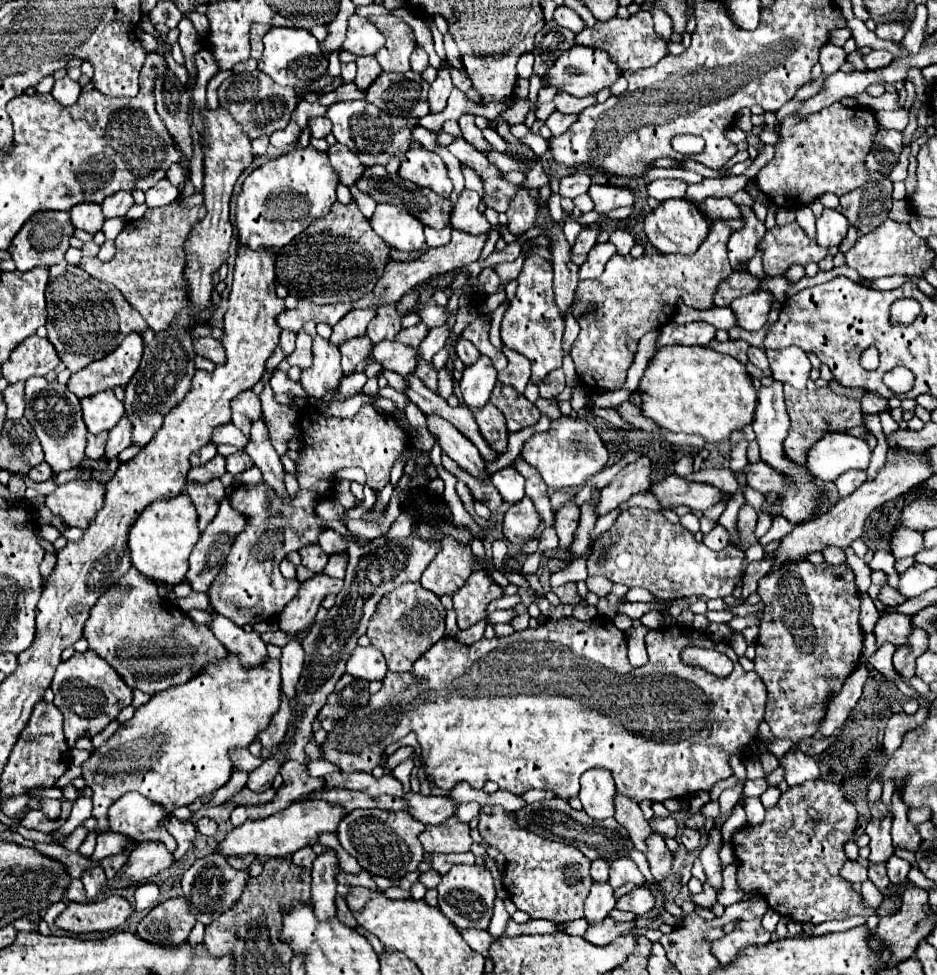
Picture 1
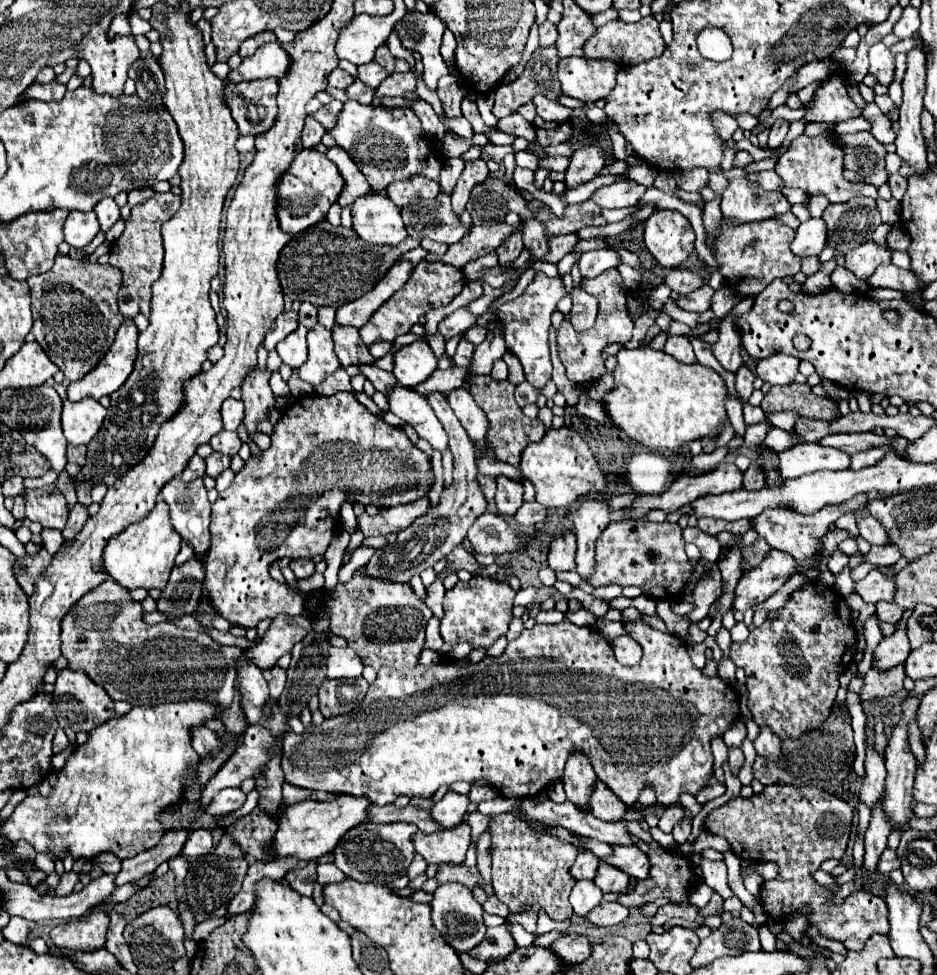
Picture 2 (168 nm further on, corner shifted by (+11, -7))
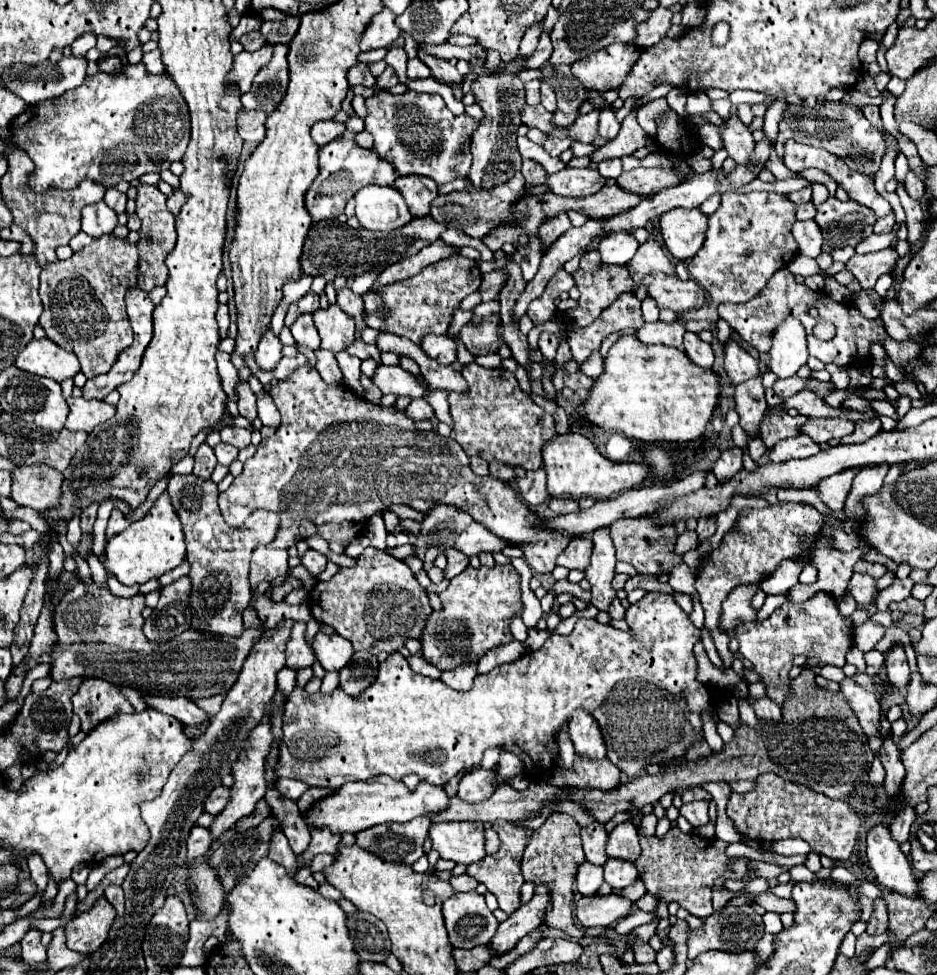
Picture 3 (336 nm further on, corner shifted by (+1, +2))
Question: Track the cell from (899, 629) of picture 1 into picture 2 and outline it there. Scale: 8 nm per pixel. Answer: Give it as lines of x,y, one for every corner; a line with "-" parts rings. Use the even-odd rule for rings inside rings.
912,609
905,611
902,623
898,623
898,631
894,635
882,637
882,641
878,643
878,647
874,651
874,659
872,659
874,669
888,671
888,669
906,661
906,657
910,653
910,643
908,643
908,637
906,637
906,621
912,611

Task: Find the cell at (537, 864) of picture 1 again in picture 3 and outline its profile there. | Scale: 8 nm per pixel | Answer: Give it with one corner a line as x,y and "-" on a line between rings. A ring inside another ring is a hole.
550,814
548,820
538,828
532,830
528,844
524,848
524,858
522,858
522,876
524,882
532,882
534,886
546,886
552,896
553,908
546,915
545,924
550,928
558,928
566,932
568,936
578,938
582,934
580,926
576,926
572,918
572,904
574,904
574,880
578,874
578,868
584,862
584,850
582,850
582,840
580,840
580,826
576,820
568,814

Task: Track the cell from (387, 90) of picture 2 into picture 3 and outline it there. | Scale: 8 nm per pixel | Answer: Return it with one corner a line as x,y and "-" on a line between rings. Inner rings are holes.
412,58
412,60
408,60
408,70
406,70
406,76
408,76
410,80
428,78
428,76
430,76
430,70
428,70
428,66
426,66
420,58

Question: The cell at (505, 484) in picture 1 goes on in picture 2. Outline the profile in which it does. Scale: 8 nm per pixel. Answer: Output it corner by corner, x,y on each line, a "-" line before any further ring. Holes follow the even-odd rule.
500,475
496,489
496,507
504,517
514,517
514,513
524,503
524,485

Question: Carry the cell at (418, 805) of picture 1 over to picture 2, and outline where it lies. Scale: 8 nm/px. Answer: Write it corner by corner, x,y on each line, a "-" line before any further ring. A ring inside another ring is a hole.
448,791
444,795
444,799
440,799
434,807
432,807
432,817
442,825
442,827
456,827
460,823
460,819
464,817
466,809
468,809
468,795
460,795
456,791

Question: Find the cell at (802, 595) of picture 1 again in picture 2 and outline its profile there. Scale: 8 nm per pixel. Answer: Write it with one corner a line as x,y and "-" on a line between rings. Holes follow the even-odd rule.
818,581
798,589
792,599
780,611
770,611
770,617
762,627
752,629
748,639
742,643
730,645
730,659
736,667
746,671
746,687
748,687
748,709
752,719
762,727
768,725
778,737
798,739
802,733
820,727
834,705
836,691
840,687
838,675
848,669
856,653
856,633
850,619
850,609
844,597
832,589
824,587

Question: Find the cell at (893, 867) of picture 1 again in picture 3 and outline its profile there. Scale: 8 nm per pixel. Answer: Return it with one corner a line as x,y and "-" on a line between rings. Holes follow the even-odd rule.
906,806
906,808
902,808
902,814
898,814
898,818
894,818
894,824
890,824
890,834
898,844
908,842
908,832
910,832
914,818
916,818
914,808

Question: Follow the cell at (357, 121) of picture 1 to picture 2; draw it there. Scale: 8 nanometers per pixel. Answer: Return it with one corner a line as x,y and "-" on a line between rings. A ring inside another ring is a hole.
346,101
344,111
338,117
338,125
330,131
336,143
350,153
356,161
372,191
382,193
390,183
408,179
408,175
426,175
428,179
438,181
442,171
442,161
434,147
424,143
424,129
420,119
410,107
404,109
386,109
380,105
362,105
356,101

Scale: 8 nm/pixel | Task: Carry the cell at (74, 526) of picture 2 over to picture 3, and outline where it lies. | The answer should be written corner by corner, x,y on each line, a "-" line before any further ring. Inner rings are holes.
90,550
86,560
88,560
88,564
90,564
90,570
92,570
92,580
94,580
96,584
104,584
104,582
106,582
106,568
100,564
98,556
94,556
94,552

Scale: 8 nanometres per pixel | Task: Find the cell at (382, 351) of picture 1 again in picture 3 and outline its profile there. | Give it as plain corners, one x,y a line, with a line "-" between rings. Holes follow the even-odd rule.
426,334
420,340
420,348
426,352
428,358
436,360
438,364
450,364
450,362
456,360
456,344
448,336

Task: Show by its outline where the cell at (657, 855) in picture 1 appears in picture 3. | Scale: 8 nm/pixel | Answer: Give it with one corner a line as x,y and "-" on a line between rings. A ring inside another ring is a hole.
632,822
618,824
608,834
606,852
608,852
610,858
622,858
622,860
628,860
628,862
636,862
640,858
640,854
642,854
636,826

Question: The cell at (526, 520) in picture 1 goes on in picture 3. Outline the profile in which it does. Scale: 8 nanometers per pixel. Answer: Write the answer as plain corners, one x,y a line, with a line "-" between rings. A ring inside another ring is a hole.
550,498
548,500
548,508
554,510
556,514
568,514
568,512
576,512
578,502
576,500
568,500
568,498

